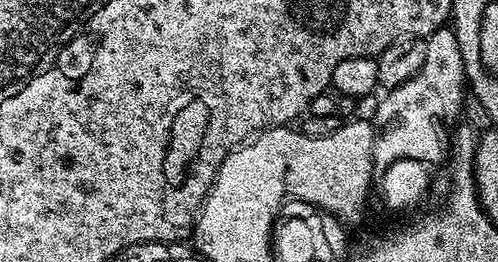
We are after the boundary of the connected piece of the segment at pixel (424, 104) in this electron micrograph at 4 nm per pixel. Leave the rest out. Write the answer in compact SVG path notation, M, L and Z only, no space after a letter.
M442 26L427 36L425 63L404 84L389 90L384 96L385 99L376 107L374 118L373 164L383 169L399 159L416 159L427 165L440 163L443 159L445 162L449 147L444 140L444 123L461 114L466 96L462 49L458 49L458 37L451 26Z

